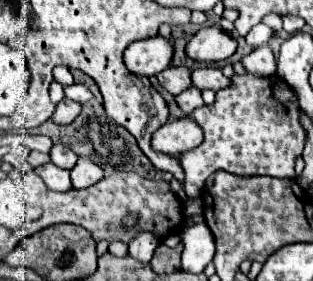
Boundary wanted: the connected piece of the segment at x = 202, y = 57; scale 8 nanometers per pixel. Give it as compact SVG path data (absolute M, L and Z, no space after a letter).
M218 26L202 28L186 44L186 56L196 62L226 60L236 52L236 40Z

